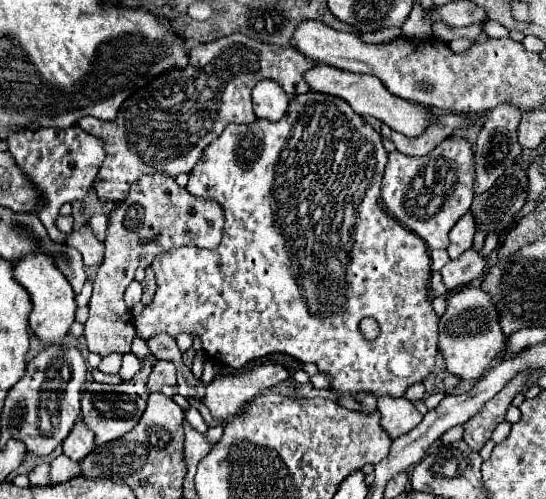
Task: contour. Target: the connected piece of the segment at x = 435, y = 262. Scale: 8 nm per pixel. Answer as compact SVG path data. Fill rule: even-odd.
M445 249L431 251L431 265L433 265L433 271L441 271L447 261L449 261L449 255L447 255Z

